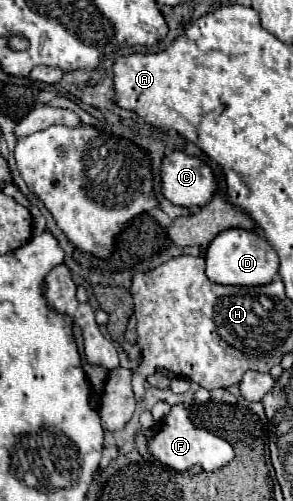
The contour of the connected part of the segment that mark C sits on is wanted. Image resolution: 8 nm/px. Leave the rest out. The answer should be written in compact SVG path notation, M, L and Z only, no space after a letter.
M173 151L163 159L161 179L163 195L171 203L185 207L207 205L217 189L217 177L211 167L183 151Z

